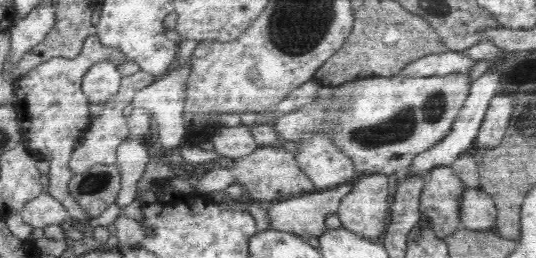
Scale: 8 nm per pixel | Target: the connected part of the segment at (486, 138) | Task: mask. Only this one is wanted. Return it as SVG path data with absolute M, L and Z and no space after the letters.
M508 92L494 95L476 137L477 149L494 150L500 146L514 108L514 94Z

